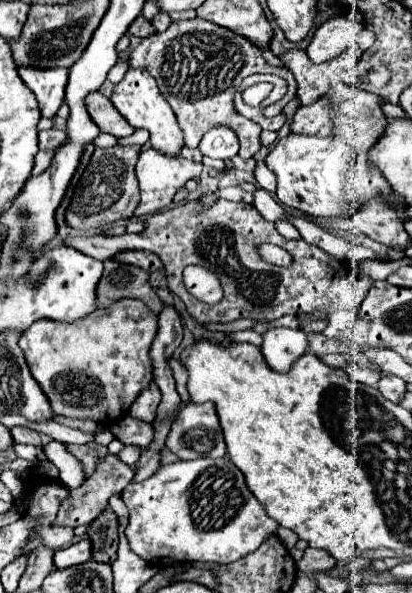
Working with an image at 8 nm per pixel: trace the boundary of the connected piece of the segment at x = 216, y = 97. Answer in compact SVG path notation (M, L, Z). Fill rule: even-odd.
M200 17L188 19L188 21L174 21L164 33L156 33L152 37L142 39L142 43L130 51L128 67L130 69L140 67L150 71L150 75L158 83L160 93L172 105L178 117L178 123L184 131L186 145L190 149L198 147L202 135L210 127L224 125L224 127L230 127L234 133L238 133L244 159L254 157L256 151L260 149L262 127L236 113L232 99L240 83L254 73L274 73L286 81L288 90L282 100L264 110L264 116L268 118L282 113L284 107L296 95L296 79L286 67L268 65L260 49L254 47L250 41L246 41L244 37L236 35L230 29L218 27Z

